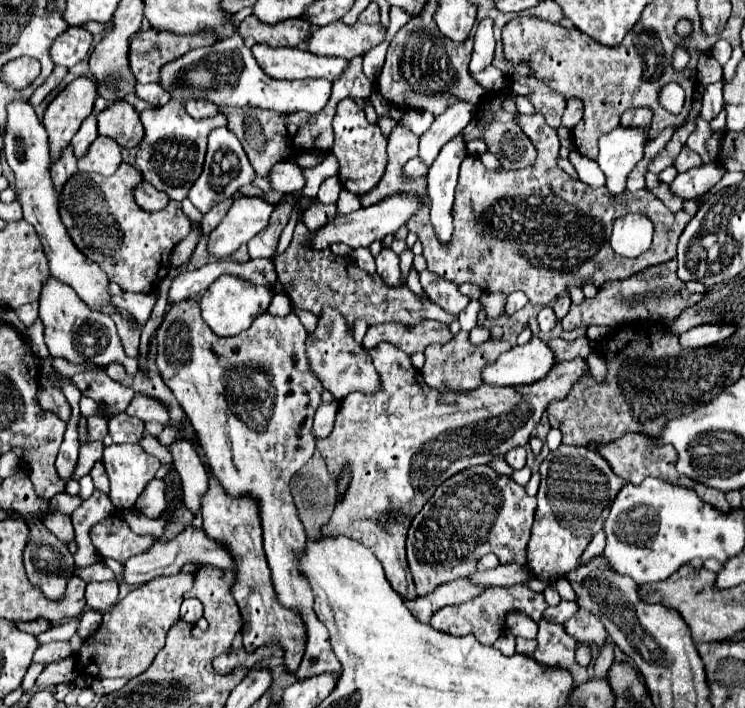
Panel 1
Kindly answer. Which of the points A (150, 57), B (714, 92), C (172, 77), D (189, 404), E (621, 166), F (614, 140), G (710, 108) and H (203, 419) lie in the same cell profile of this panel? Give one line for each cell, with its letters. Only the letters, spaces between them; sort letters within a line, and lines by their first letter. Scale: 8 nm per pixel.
A
B G
C
D H
E F

